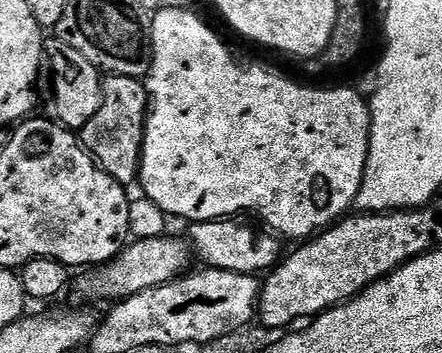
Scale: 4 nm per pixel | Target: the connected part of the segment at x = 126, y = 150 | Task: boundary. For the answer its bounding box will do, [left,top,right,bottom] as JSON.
[78,73,148,187]

